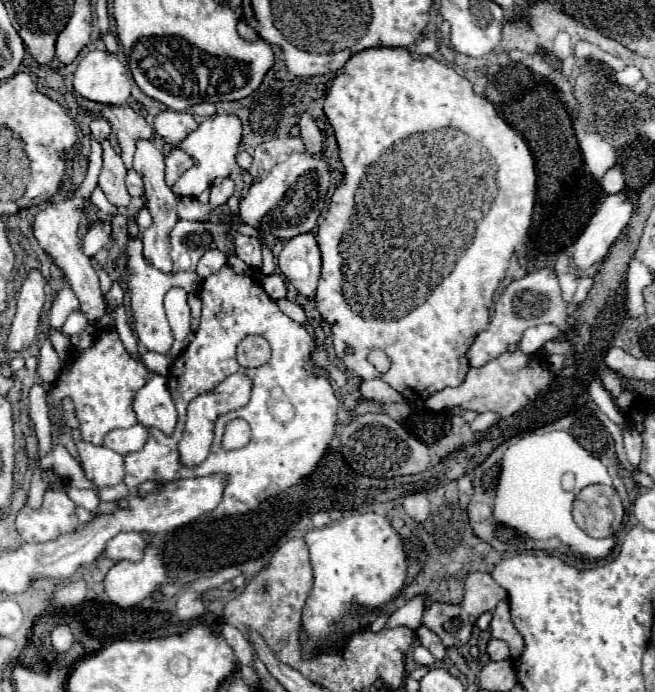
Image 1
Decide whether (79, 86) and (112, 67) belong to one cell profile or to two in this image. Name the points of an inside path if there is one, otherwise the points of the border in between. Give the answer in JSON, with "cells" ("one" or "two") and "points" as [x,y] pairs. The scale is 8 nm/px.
{"cells":"one","points":[[96,72]]}

